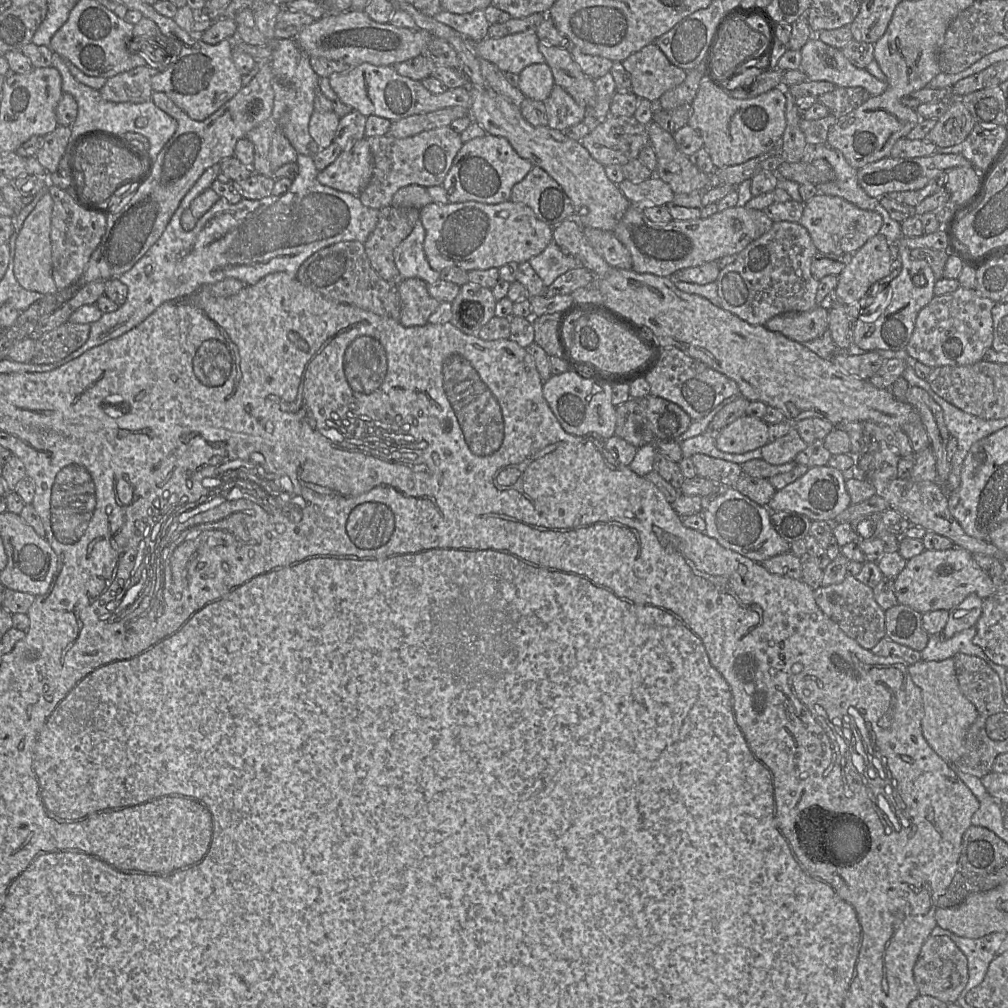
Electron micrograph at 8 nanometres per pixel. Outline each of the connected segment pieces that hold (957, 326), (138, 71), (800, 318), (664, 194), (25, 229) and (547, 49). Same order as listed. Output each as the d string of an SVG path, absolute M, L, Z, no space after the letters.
M960 286L956 291L934 296L933 299L919 312L914 331L906 346L911 360L917 360L931 368L939 366L965 366L983 360L985 351L993 343L992 309L995 302L981 296L976 289Z
M137 66L106 80L99 90L101 97L110 102L143 103L151 100L151 77L164 71L152 67Z
M817 305L801 313L785 313L768 320L764 326L798 343L821 337L828 329L829 311Z
M655 175L643 181L624 179L618 187L628 201L636 206L666 206L675 196L671 187Z
M45 194L25 219L16 239L14 255L14 275L18 283L26 290L43 295L57 293L58 289L52 276L51 216L53 199Z
M539 42L538 49L550 67L555 85L565 89L587 111L596 104L594 80L585 75L568 48L549 46Z

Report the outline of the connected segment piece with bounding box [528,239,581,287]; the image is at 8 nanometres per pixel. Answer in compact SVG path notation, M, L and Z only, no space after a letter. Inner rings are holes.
M553 239L539 255L532 257L528 262L545 287L568 270L581 266L572 256L564 253Z

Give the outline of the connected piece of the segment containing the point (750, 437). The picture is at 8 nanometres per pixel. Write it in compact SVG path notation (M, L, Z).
M744 415L718 433L715 445L726 453L743 454L762 448L768 442L768 424L762 419Z

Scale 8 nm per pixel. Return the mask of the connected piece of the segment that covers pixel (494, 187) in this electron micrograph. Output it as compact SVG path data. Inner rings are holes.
M486 134L463 144L442 184L450 203L476 201L498 204L510 200L515 184L525 178L533 164L520 157L502 136Z

